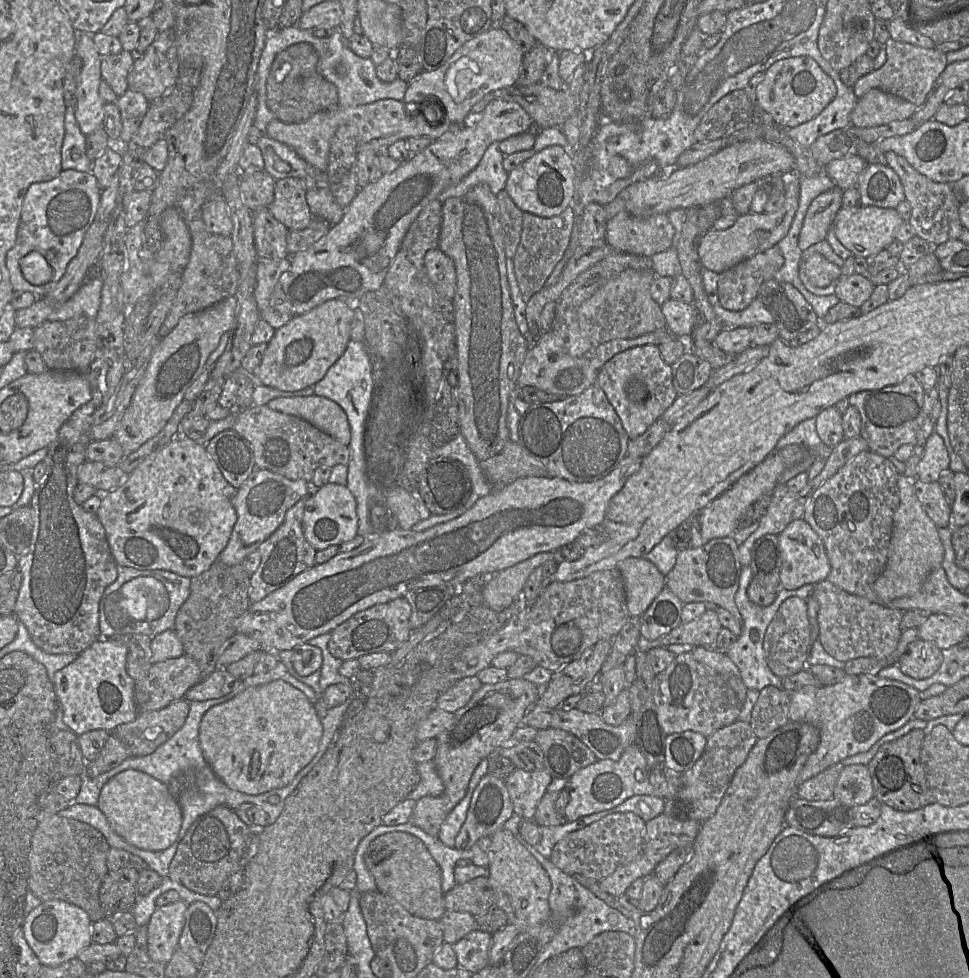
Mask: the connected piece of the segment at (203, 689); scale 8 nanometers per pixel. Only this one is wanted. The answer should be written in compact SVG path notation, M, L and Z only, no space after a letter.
M218 667L214 672L192 686L185 694L188 702L215 699L229 694L236 680L224 668Z

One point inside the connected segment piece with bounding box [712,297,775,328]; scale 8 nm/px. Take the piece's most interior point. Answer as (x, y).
(755, 313)

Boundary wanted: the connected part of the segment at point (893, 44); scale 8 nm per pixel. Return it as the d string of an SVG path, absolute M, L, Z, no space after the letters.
M891 38L885 43L887 60L882 67L862 76L853 86L855 95L860 99L872 89L905 99L917 107L922 106L935 82L947 66L947 55L936 48L923 48Z

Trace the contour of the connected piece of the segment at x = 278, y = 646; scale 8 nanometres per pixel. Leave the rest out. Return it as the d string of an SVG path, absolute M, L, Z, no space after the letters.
M626 455L606 476L592 482L572 482L559 477L522 477L496 487L480 498L461 516L421 532L392 527L390 530L368 536L357 548L339 553L322 564L299 573L280 588L268 594L235 620L238 633L258 640L263 650L278 652L292 650L338 625L359 611L376 604L403 597L408 591L438 585L460 587L469 579L493 575L540 552L559 550L577 539L586 528L601 524L611 498L621 490L626 480L637 472L643 458Z

